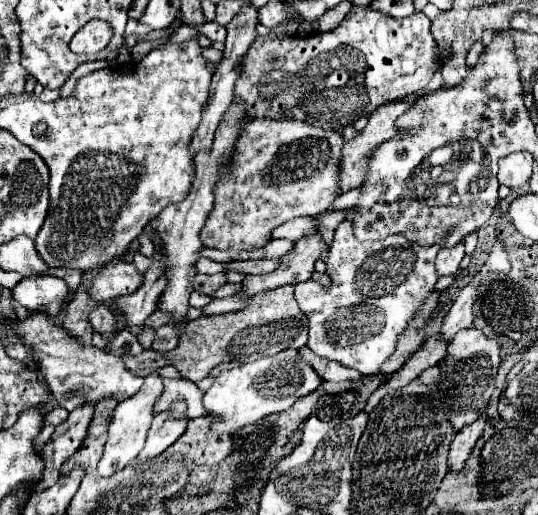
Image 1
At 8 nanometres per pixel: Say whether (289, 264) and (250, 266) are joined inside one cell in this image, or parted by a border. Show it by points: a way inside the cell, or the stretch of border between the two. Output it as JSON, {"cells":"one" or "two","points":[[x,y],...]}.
{"cells":"two","points":[[246,275],[260,275],[273,272],[279,266],[278,259]]}

